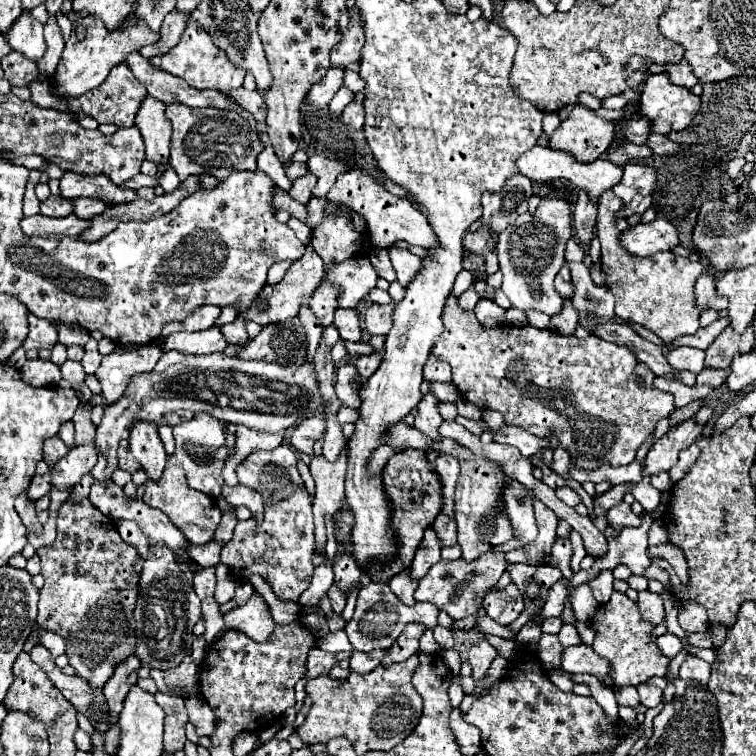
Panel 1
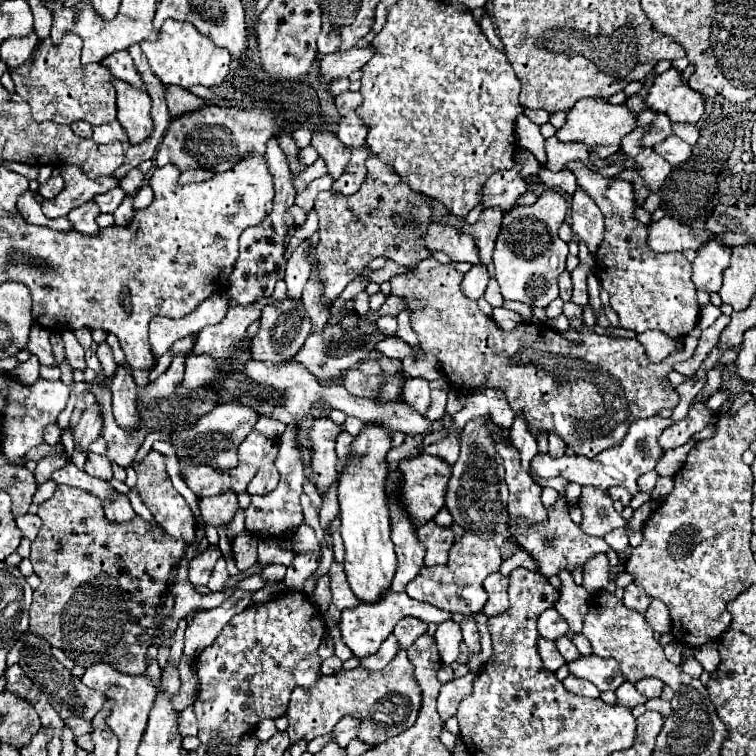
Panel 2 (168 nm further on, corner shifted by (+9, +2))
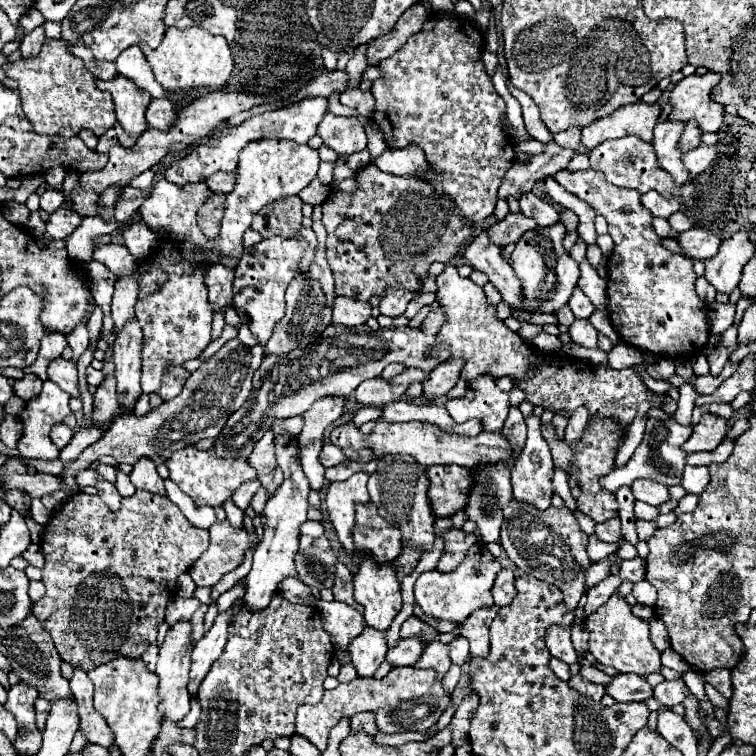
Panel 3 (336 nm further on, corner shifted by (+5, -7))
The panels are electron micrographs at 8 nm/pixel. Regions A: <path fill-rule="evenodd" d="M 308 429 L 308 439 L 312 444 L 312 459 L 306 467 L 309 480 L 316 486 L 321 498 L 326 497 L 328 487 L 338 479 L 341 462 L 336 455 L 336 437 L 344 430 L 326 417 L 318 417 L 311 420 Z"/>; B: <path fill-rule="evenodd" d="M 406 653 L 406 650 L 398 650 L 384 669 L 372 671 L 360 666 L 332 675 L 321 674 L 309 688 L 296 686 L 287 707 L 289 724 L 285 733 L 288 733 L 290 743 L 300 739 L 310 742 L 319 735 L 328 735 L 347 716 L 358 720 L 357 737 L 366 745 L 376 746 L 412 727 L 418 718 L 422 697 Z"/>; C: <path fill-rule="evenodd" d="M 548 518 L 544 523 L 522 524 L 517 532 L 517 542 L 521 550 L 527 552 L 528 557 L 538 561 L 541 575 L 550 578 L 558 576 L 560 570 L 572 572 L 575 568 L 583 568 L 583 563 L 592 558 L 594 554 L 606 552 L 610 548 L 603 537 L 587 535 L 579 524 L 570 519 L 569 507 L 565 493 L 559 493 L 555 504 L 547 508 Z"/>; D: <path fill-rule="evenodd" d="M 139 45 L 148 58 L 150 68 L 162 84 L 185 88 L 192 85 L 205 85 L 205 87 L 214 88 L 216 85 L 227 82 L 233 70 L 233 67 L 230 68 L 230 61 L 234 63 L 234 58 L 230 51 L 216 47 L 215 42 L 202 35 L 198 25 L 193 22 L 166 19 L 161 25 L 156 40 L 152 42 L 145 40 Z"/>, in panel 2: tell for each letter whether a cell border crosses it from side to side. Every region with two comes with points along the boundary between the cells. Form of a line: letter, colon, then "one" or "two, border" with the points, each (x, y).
A: one
B: one
C: one
D: one

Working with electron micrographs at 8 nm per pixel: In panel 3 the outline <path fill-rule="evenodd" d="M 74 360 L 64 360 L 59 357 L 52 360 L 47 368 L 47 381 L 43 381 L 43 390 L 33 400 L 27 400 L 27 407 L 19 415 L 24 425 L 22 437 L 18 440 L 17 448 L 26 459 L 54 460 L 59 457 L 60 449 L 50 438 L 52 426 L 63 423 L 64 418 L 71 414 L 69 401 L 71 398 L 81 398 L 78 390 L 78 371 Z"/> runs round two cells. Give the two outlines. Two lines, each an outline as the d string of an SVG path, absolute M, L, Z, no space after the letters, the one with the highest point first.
M59 357L52 360L47 368L47 381L54 382L71 398L81 398L78 390L78 371L74 360Z
M43 381L43 390L33 400L27 400L27 407L19 415L24 425L22 437L18 440L17 448L26 459L54 460L59 457L60 449L55 446L50 438L52 426L63 423L64 418L71 414L69 408L70 396L57 384L51 381Z

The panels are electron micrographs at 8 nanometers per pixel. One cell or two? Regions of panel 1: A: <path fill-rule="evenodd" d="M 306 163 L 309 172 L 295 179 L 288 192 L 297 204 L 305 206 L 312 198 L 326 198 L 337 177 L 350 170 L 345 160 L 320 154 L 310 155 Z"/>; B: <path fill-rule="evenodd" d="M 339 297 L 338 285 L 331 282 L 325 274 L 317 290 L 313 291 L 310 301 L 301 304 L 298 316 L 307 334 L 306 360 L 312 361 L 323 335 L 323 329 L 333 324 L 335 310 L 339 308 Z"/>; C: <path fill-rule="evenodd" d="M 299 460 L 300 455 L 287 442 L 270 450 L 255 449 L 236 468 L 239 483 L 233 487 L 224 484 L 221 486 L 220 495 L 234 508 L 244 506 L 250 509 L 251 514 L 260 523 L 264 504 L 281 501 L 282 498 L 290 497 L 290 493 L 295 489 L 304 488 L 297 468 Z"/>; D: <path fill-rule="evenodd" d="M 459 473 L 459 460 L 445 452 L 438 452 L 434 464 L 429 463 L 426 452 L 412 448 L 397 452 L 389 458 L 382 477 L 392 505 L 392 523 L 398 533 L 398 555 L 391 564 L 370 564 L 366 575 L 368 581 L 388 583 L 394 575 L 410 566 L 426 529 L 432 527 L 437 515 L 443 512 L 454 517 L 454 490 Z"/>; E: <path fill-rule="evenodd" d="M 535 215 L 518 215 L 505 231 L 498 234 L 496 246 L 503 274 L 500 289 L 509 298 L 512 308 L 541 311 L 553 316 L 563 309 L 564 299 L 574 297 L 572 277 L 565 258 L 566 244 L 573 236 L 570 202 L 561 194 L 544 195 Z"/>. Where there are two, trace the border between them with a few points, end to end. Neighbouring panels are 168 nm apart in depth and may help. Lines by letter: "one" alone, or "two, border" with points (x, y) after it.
A: two, border (309, 172), (312, 172), (317, 177), (311, 191), (312, 197)
B: two, border (308, 303), (309, 308), (316, 316), (317, 322), (323, 328)
C: two, border (239, 483), (254, 488), (262, 497), (264, 503)
D: two, border (434, 464), (441, 485), (441, 511)
E: two, border (567, 264), (560, 269), (553, 279), (554, 288), (564, 298)

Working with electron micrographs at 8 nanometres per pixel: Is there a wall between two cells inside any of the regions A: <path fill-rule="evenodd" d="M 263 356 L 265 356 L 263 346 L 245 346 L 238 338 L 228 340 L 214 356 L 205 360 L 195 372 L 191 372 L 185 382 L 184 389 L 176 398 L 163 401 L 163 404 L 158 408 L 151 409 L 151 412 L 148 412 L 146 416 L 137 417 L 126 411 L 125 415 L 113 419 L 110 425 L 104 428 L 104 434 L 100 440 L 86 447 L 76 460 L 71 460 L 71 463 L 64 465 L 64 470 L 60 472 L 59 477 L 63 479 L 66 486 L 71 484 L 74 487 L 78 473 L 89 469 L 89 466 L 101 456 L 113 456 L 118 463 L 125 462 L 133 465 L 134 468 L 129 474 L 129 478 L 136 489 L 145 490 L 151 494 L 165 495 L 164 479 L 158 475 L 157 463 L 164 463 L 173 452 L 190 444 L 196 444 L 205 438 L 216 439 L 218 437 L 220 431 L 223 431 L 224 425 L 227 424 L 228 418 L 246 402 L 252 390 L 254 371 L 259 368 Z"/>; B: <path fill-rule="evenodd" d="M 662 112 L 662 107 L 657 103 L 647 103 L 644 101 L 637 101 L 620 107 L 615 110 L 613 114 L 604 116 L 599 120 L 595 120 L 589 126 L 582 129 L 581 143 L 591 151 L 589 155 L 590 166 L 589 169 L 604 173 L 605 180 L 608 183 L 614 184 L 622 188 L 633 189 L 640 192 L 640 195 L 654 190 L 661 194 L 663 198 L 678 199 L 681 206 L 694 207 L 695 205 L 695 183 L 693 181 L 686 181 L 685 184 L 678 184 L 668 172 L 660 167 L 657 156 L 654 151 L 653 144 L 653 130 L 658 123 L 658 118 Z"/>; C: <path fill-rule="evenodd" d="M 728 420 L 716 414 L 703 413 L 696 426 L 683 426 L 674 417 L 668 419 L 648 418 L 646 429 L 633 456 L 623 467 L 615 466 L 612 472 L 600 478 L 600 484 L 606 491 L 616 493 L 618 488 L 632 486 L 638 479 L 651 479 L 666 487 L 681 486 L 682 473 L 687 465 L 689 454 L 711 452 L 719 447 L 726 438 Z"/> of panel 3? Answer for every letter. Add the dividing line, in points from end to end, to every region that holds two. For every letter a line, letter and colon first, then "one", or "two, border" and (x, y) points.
A: two, border (156, 463), (147, 457), (142, 457), (133, 465)
B: two, border (650, 143), (630, 134), (619, 138), (606, 139), (591, 151)
C: two, border (693, 427), (691, 434), (682, 445), (682, 448), (689, 453)

